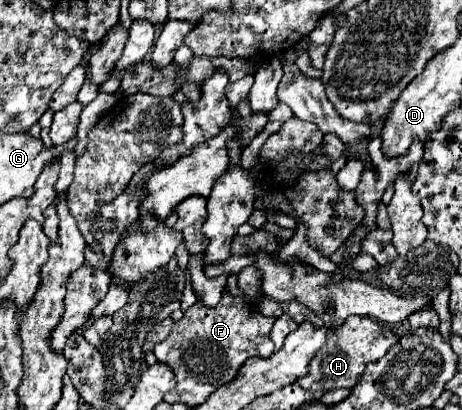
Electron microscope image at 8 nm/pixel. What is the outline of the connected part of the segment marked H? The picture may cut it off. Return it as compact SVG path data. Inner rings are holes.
M351 317L327 337L327 345L319 349L315 359L311 359L309 373L299 379L299 383L303 389L311 389L313 385L319 385L323 391L351 389L359 381L359 375L363 375L367 361L379 361L397 341L399 337L383 327L383 323L373 323L373 319L367 317Z

